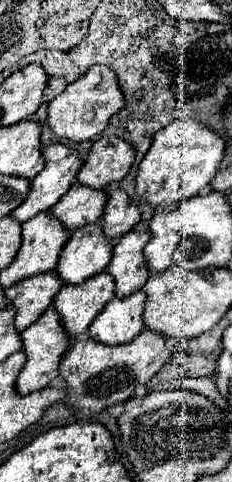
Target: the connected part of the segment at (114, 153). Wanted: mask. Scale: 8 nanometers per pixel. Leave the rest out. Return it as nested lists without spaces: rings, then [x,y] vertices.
[[[100,138],[92,144],[84,160],[78,182],[88,188],[106,190],[112,182],[120,182],[134,162],[132,146],[122,138]]]

